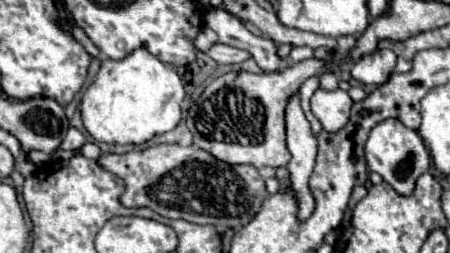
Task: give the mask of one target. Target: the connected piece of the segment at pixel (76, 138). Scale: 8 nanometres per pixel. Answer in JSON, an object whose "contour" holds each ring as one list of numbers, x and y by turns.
{"contour":[[70,127,70,129,68,129,66,139,64,139,64,141,62,141,62,145,60,145,60,149,70,149,70,151,76,151,76,149,80,149,84,143,86,143,84,135,82,135,78,129]]}

